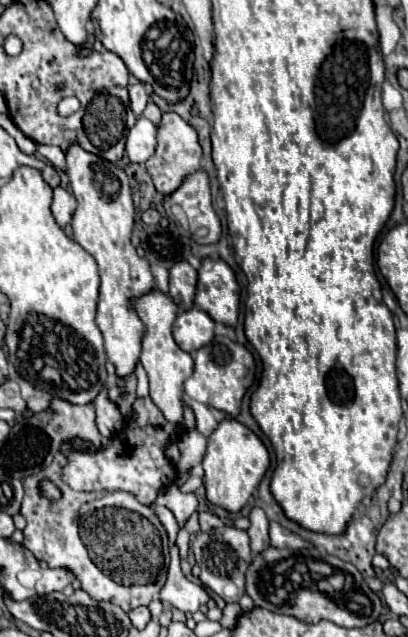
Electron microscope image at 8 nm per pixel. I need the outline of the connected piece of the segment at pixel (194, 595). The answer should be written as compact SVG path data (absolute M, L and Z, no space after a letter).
M173 545L171 547L171 565L169 565L169 575L167 581L161 589L161 601L177 607L179 611L189 611L195 613L199 611L199 607L203 603L209 601L209 593L202 585L191 583L183 571L181 571L181 563L179 563L179 547Z

